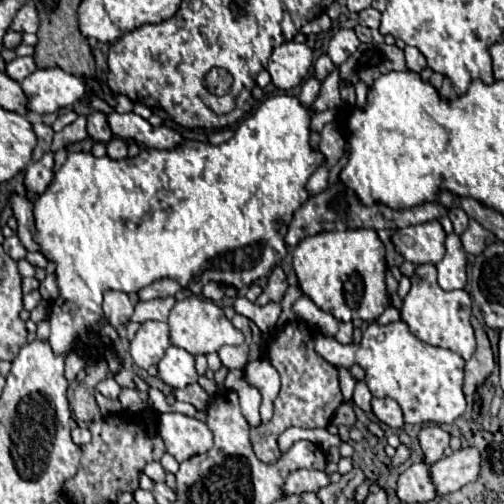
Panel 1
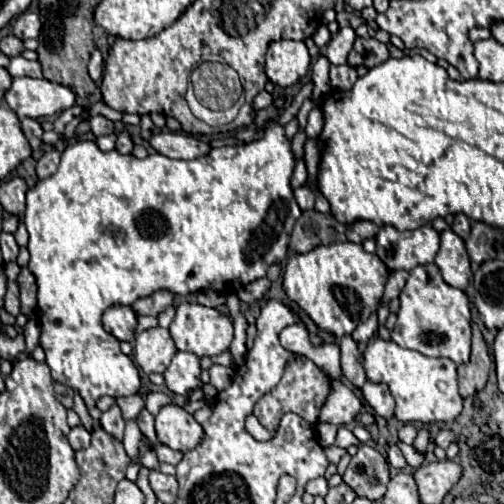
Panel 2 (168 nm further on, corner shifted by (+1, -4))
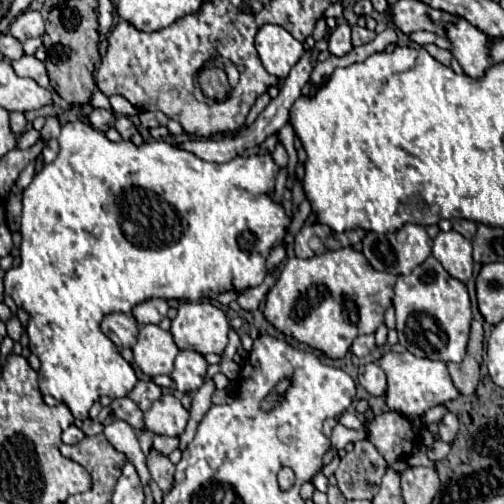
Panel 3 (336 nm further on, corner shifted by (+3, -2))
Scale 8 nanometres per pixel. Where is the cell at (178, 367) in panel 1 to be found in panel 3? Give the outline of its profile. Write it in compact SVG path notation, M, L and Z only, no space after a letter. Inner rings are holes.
M182 350L176 356L174 372L170 374L180 392L194 392L204 384L208 362L200 352Z

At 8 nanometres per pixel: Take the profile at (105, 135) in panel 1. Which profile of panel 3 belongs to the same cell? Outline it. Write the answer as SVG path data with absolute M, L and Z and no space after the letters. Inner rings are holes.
M96 108L88 118L90 118L90 124L92 124L96 130L100 130L100 132L106 132L106 130L112 128L114 122L116 122L114 112L102 110L102 108Z

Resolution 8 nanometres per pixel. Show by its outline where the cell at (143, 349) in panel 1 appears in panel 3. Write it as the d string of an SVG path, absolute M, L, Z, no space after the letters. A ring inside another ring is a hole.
M146 324L140 326L140 336L132 352L138 368L150 378L154 378L172 372L174 358L180 350L174 344L172 334L168 330L162 330L160 326L154 324Z

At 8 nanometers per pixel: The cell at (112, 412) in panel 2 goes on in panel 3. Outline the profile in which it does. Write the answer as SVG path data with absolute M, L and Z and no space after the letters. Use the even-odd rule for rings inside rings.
M116 420L116 422L112 422L104 428L104 436L118 452L126 454L128 462L136 468L140 480L144 484L148 484L150 482L150 472L148 472L148 466L146 466L146 456L140 450L134 428L130 424L124 424L122 420Z

